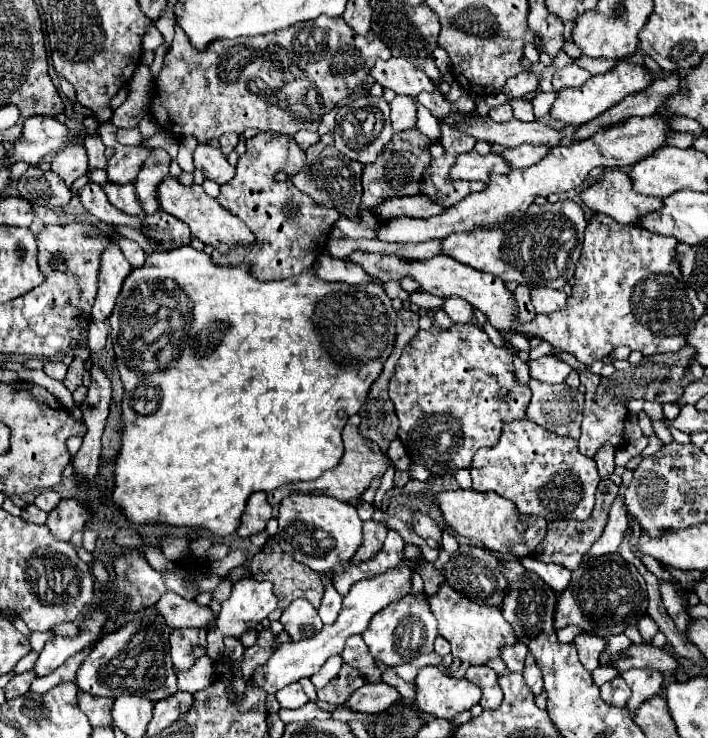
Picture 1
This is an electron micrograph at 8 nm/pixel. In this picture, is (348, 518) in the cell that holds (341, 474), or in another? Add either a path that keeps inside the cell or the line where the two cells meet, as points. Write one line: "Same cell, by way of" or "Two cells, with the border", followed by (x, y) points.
Two cells, with the border (276, 508), (292, 493), (329, 495), (340, 501), (355, 503)

